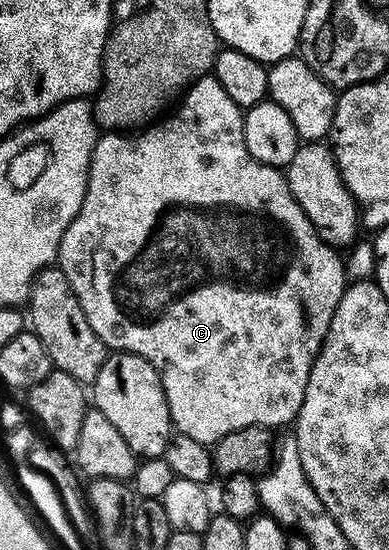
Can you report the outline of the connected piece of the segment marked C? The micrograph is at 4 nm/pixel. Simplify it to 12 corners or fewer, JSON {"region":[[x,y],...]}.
{"region":[[214,75],[96,139],[64,272],[213,446],[349,283]]}

